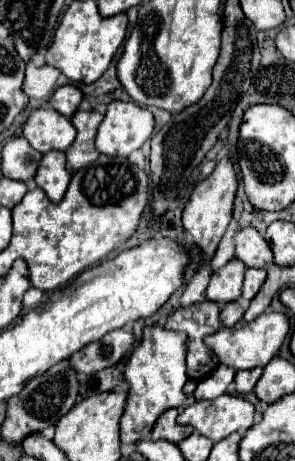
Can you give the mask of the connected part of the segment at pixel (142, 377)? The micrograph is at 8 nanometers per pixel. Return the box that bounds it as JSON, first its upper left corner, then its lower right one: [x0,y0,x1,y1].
[120,327,188,445]

